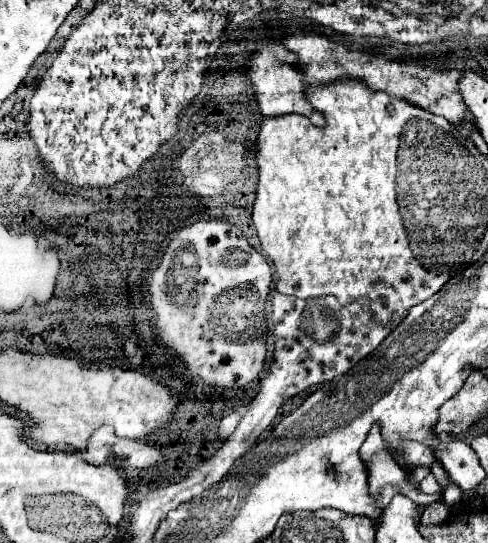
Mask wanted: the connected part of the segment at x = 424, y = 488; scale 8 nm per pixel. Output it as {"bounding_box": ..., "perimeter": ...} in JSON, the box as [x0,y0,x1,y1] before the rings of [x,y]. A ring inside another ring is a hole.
{"bounding_box":[419,474,441,494],"perimeter":[[[429,474],[421,484],[419,484],[419,492],[423,492],[423,494],[441,494],[441,486],[439,486],[439,482],[435,480],[435,476],[433,474]]]}

